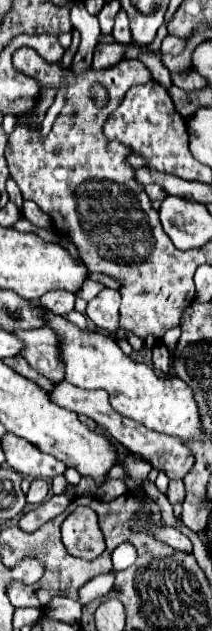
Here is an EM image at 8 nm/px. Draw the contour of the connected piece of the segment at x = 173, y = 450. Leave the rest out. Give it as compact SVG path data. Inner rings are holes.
M60 381L60 383L56 383L56 389L50 393L50 397L60 407L70 409L74 413L82 413L82 415L94 419L102 429L106 429L110 433L110 437L114 437L128 451L132 451L132 453L140 455L142 459L150 461L150 465L156 471L164 471L168 475L168 479L184 479L184 475L194 465L194 455L186 447L186 443L182 439L170 437L170 435L164 435L164 433L158 433L158 431L152 431L152 429L146 429L138 421L132 421L130 417L124 417L124 415L116 413L108 403L108 393L104 393L104 391L84 391L84 389L76 389L68 381Z

